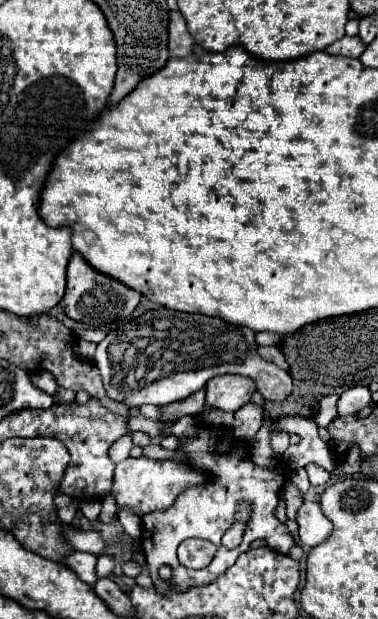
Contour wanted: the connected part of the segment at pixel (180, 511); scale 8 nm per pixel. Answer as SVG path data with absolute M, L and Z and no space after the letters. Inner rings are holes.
M195 418L197 422L197 432L191 438L179 438L179 452L186 455L184 463L189 467L205 472L209 478L203 484L197 484L193 488L183 490L183 494L179 494L179 498L175 500L175 504L163 512L153 512L143 516L143 540L141 540L141 548L145 552L147 558L147 566L153 578L153 584L157 586L159 592L163 592L165 584L157 570L161 566L171 566L173 570L173 584L179 586L181 590L187 590L189 586L203 586L209 584L211 580L215 580L217 576L221 576L229 566L235 564L237 556L247 552L249 544L253 540L265 540L273 550L287 554L291 546L295 546L293 536L287 532L285 524L279 522L275 518L275 508L279 504L279 490L283 488L283 484L287 482L287 468L283 466L283 472L279 468L261 468L257 464L253 464L247 442L235 438L231 434L231 430L227 428L211 428L205 426L199 418ZM245 500L251 502L253 506L253 514L251 514L251 522L245 528L243 534L243 542L239 544L239 548L225 548L221 544L221 536L231 528L233 520L235 520L235 512L237 512L237 504ZM187 538L205 538L211 540L213 544L217 544L217 554L213 558L213 562L207 568L201 570L191 570L179 564L177 560L177 546L187 540Z

